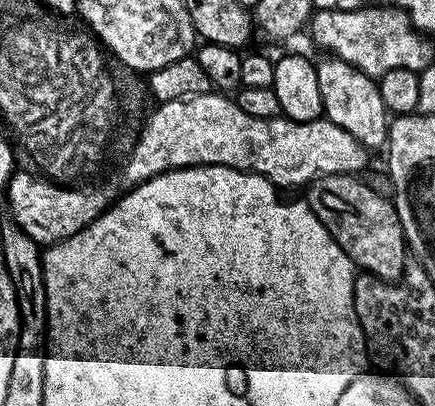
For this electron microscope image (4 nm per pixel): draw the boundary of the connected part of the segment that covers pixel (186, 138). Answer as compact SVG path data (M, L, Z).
M206 92L204 96L190 96L184 100L165 102L156 107L156 112L146 117L145 123L139 129L138 137L131 151L126 153L123 164L124 189L130 190L137 184L143 184L160 176L162 172L172 172L178 168L192 168L198 164L220 164L236 168L242 172L255 172L265 177L269 183L283 188L306 186L316 176L328 176L345 172L348 174L362 173L367 164L368 149L364 148L353 134L341 130L332 120L320 118L313 122L297 122L286 118L266 120L253 118L235 104L234 99L227 94Z

